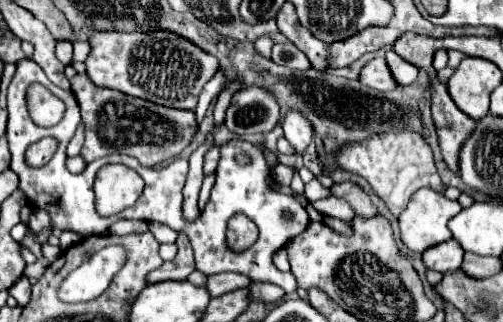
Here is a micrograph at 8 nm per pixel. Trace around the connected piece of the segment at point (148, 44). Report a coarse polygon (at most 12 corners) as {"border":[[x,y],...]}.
{"border":[[167,31],[99,33],[97,87],[195,109],[217,59]]}

